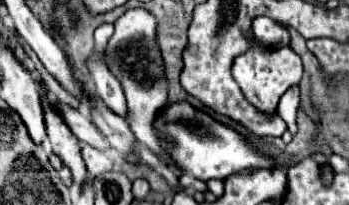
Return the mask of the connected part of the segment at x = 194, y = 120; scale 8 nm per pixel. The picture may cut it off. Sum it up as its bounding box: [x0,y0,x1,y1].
[153,102,275,180]

